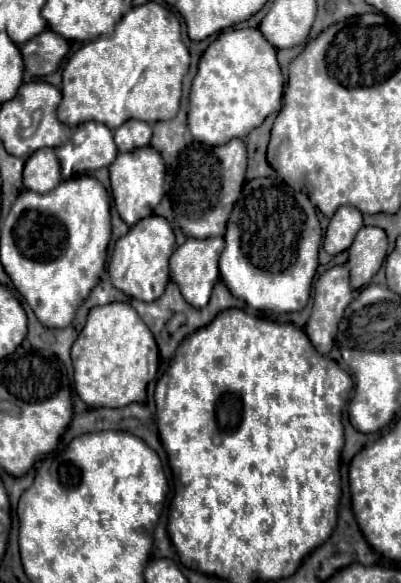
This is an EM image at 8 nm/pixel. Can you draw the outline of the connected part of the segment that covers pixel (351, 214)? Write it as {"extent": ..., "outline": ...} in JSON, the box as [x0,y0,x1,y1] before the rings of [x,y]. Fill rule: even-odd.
{"extent":[324,207,362,255],"outline":[[[340,207],[334,217],[330,219],[330,225],[326,229],[326,237],[324,237],[324,249],[330,255],[336,255],[340,251],[346,251],[352,245],[352,239],[356,237],[356,233],[362,227],[362,213],[352,207]]]}

